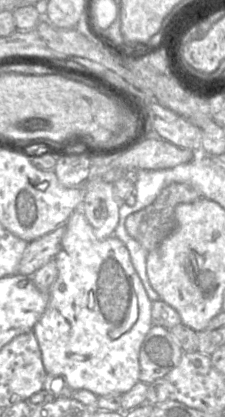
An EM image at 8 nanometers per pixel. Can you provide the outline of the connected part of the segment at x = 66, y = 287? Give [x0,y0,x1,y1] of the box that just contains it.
[32,208,153,397]

